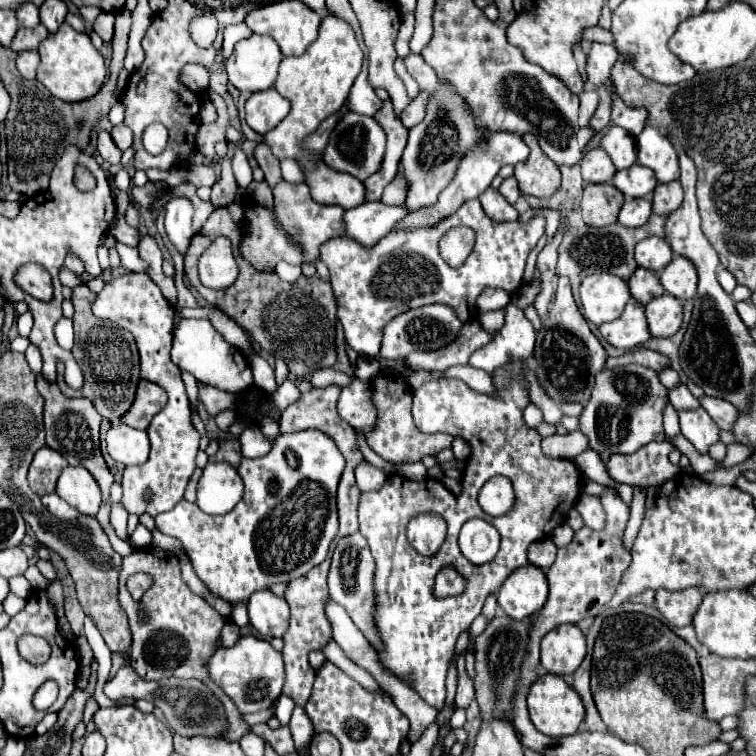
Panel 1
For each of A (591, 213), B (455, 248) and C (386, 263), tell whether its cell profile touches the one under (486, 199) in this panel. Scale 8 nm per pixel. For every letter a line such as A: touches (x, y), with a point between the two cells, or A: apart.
A: apart
B: apart
C: touches (491, 218)

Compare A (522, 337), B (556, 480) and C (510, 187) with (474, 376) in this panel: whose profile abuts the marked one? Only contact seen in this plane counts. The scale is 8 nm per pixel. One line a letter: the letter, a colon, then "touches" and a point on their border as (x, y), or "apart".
A: touches (480, 369)
B: touches (473, 388)
C: apart

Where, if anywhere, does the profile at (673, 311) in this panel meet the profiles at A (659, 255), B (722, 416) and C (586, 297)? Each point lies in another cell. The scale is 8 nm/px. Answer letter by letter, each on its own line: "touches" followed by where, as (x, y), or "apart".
A: apart
B: apart
C: apart

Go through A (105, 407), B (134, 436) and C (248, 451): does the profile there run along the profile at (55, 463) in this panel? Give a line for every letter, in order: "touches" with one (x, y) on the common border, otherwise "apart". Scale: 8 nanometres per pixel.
A: apart
B: apart
C: apart

